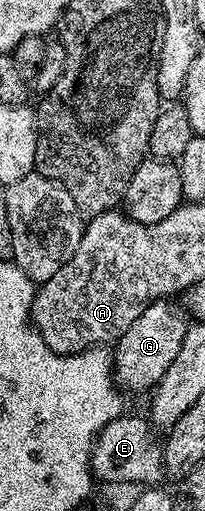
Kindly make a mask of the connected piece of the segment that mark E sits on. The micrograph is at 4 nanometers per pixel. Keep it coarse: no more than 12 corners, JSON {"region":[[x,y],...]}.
{"region":[[144,417],[100,430],[91,470],[115,484],[164,479],[163,444]]}

